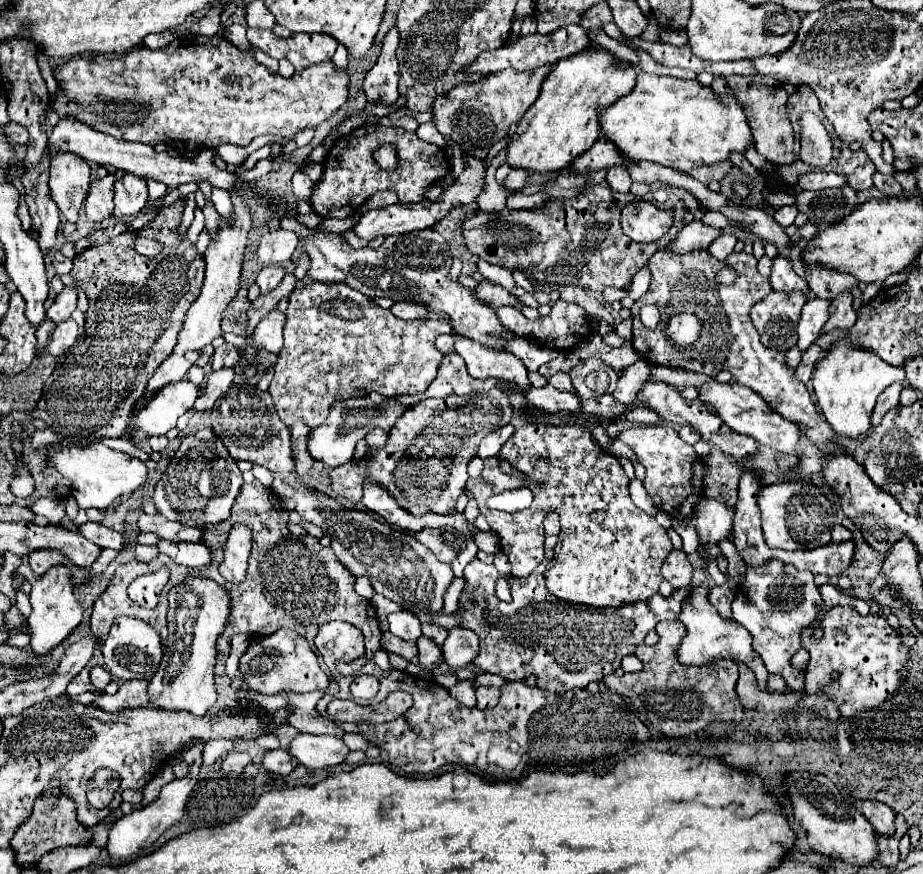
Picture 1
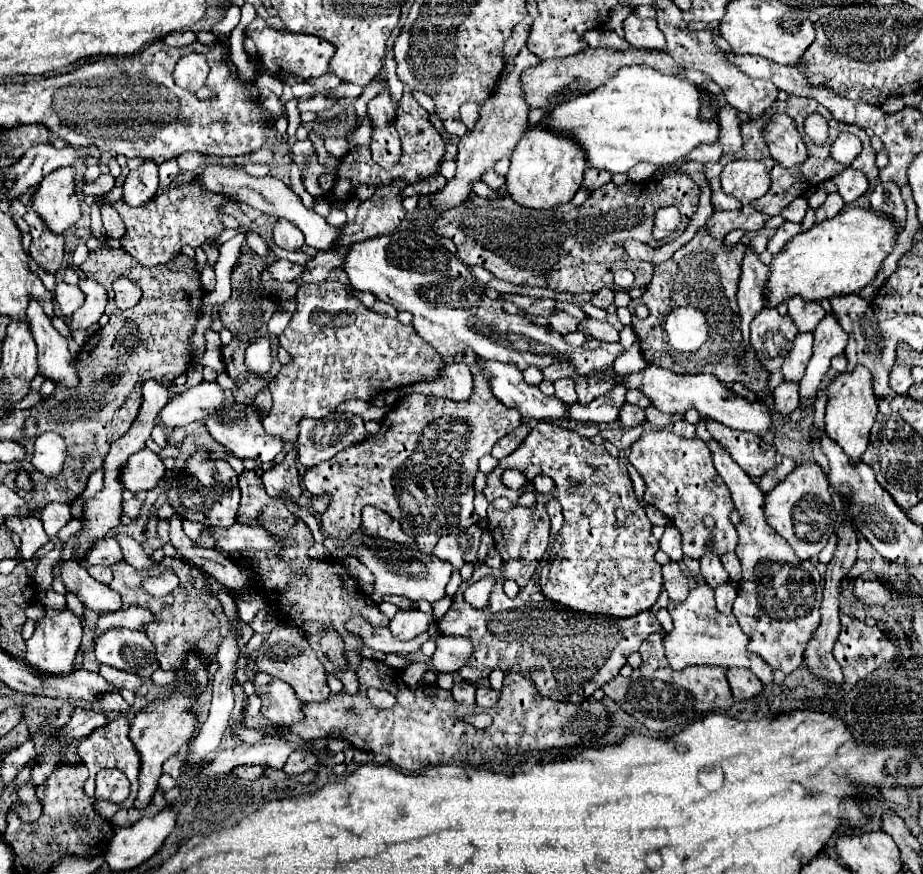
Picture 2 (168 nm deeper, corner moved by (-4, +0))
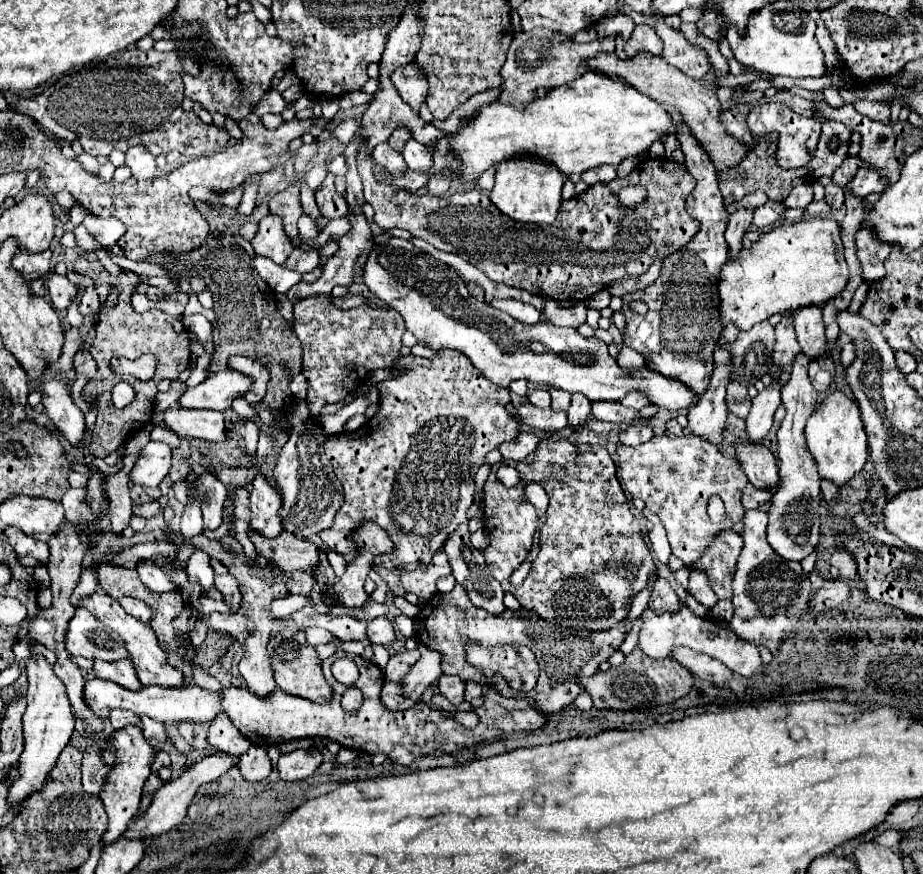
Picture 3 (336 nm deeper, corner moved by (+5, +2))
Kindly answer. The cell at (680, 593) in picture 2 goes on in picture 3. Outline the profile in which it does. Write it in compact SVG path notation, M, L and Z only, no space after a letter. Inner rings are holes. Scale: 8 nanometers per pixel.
M657 578L655 586L653 586L653 592L651 592L649 608L653 612L657 612L657 614L679 610L679 598L673 592L673 588L671 588L671 584L669 584L667 578Z

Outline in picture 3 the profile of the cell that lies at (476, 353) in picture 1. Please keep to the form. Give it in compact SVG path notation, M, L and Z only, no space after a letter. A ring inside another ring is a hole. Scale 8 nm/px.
M521 402L519 406L515 406L515 410L517 410L515 416L535 432L539 430L559 432L567 426L567 414L555 412L553 408L537 408L531 402Z

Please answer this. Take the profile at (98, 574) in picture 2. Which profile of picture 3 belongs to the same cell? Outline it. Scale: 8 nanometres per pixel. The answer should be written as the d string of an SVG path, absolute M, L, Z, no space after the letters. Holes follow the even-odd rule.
M83 566L83 570L81 570L81 580L79 580L77 588L73 590L73 602L77 604L81 596L93 594L97 588L99 588L99 586L97 586L97 570Z

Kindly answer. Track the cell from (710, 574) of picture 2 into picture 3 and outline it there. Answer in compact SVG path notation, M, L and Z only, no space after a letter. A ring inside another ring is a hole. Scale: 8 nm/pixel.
M691 570L691 576L689 576L689 588L687 588L695 598L697 602L701 602L705 608L713 606L719 598L715 596L715 592L711 590L711 582L709 582L709 576L705 570Z

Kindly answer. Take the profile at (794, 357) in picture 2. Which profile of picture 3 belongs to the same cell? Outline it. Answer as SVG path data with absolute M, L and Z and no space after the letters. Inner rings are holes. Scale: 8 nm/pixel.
M771 378L771 384L765 386L751 402L753 408L747 416L747 436L751 442L761 442L773 424L773 414L781 404L781 378Z

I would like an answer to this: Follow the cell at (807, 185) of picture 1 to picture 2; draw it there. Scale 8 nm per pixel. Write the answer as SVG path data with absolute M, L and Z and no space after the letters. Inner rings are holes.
M846 168L842 174L838 174L834 178L836 186L838 186L838 194L844 198L844 202L854 202L856 198L860 198L862 194L868 192L870 188L870 182L868 178L864 176L864 172L856 172L854 168Z

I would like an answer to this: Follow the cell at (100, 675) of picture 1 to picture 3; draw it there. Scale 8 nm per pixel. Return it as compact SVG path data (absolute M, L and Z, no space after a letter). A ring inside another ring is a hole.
M95 660L93 672L97 678L117 682L127 690L139 690L141 688L141 682L135 678L135 668L131 666L131 660L123 660L123 662Z

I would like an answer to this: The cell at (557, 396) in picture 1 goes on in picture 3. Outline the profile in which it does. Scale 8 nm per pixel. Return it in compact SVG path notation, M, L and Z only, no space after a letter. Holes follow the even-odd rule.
M603 400L603 402L593 402L591 404L591 416L603 422L617 422L617 424L631 424L635 420L641 420L641 416L631 410L625 408L621 402L611 402L611 400Z

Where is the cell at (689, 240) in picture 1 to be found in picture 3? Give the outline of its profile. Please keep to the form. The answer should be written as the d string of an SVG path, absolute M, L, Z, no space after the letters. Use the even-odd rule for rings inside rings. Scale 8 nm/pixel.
M769 200L767 204L759 206L753 210L753 226L755 228L765 228L765 226L771 226L779 220L779 212L783 210L783 204L781 202L773 202Z

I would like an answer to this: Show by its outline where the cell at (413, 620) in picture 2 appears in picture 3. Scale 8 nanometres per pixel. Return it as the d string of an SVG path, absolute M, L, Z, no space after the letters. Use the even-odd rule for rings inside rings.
M379 616L379 618L373 618L369 624L367 624L367 636L371 642L375 644L383 644L383 646L389 646L397 632L395 632L395 624L391 618L387 616Z

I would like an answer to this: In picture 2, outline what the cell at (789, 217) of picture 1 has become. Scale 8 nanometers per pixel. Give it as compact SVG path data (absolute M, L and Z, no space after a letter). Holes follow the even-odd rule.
M798 196L796 200L792 200L784 210L782 210L782 216L790 222L802 222L804 214L808 210L808 200L804 196Z

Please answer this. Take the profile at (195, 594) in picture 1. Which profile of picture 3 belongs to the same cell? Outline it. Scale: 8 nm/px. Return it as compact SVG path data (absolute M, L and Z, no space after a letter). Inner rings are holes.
M133 724L125 726L123 730L115 730L111 734L111 746L113 746L113 752L117 756L117 762L115 762L111 774L109 774L107 790L103 790L103 794L99 796L103 806L105 806L105 812L109 816L109 828L103 834L103 842L113 842L113 840L117 840L127 830L129 820L139 810L139 800L141 800L143 784L149 778L151 762L157 756L157 750L145 740L143 730L139 726L133 726Z

